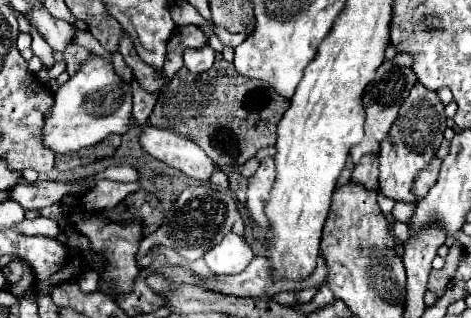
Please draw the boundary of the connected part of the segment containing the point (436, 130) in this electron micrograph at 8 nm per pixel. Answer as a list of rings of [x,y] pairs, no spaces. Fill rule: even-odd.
[[[415,84],[411,94],[403,100],[401,110],[397,120],[393,122],[387,140],[381,142],[379,146],[379,192],[395,202],[405,202],[405,204],[417,204],[419,198],[413,194],[413,182],[415,174],[427,166],[429,158],[433,152],[437,152],[443,134],[445,134],[445,112],[443,104],[437,98],[437,92],[427,90],[423,84]]]

